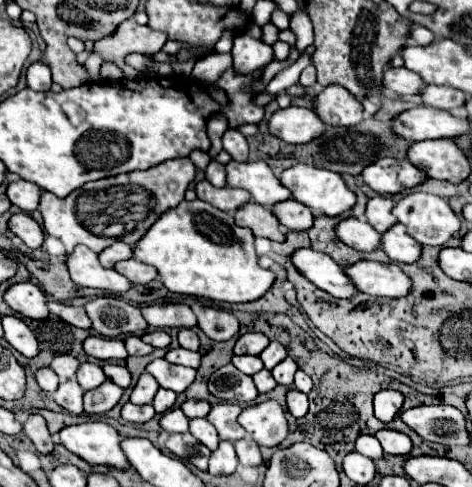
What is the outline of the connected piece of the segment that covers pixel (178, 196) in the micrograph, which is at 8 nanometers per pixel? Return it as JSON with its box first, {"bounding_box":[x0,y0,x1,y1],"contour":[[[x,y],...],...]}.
{"bounding_box":[39,159,197,253],"contour":[[[171,159],[167,163],[161,163],[159,167],[151,167],[145,171],[121,173],[115,177],[91,181],[69,193],[65,199],[59,199],[53,193],[43,191],[39,211],[43,215],[45,231],[61,239],[67,253],[73,253],[75,245],[87,245],[95,253],[101,253],[113,241],[123,239],[123,237],[103,237],[103,231],[111,223],[123,223],[125,243],[135,245],[165,211],[177,207],[185,199],[185,191],[189,183],[193,183],[195,175],[197,167],[191,163],[191,159]]]}

